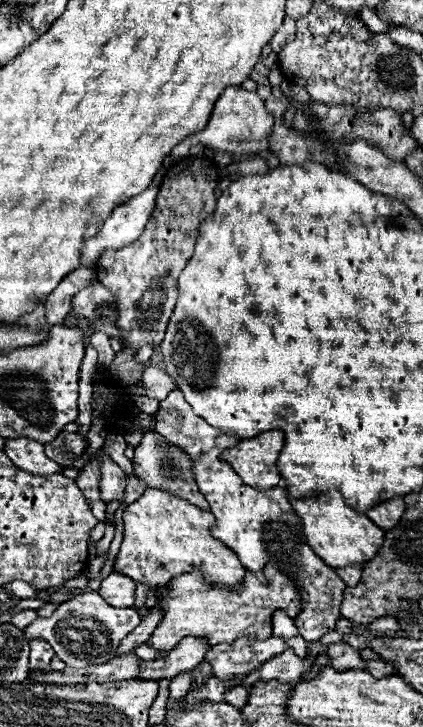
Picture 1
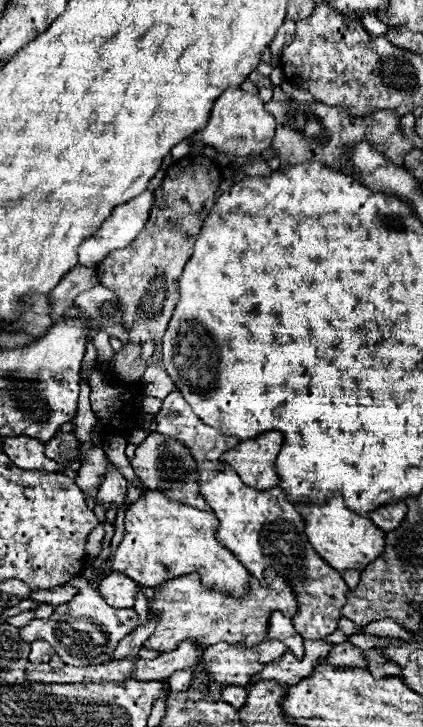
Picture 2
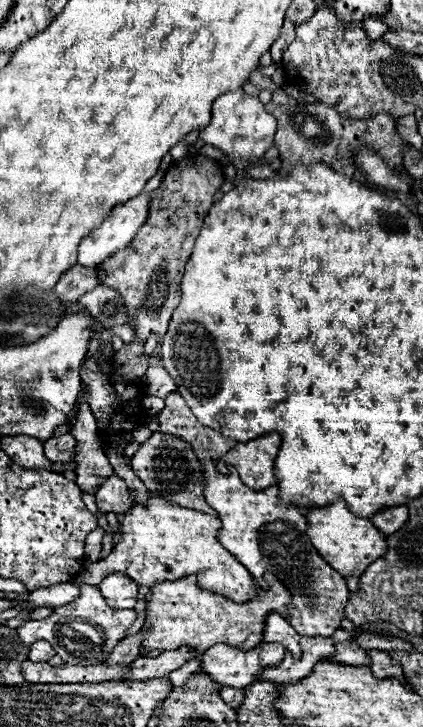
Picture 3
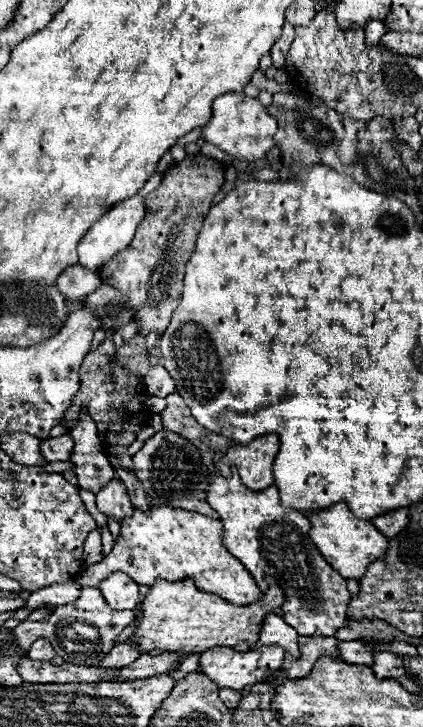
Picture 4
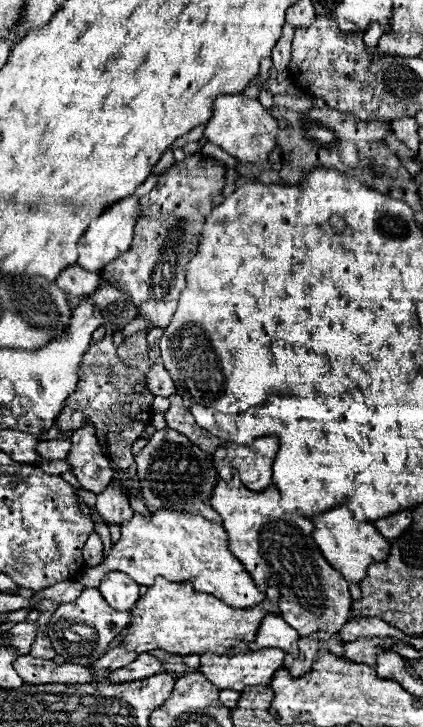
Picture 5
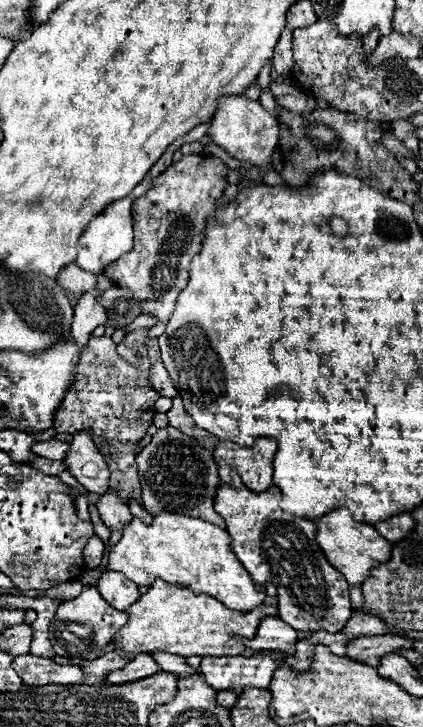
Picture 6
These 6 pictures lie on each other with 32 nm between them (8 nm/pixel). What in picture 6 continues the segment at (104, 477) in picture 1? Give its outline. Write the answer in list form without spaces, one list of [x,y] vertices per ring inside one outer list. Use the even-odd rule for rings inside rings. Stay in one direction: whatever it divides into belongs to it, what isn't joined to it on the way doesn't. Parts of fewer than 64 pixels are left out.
[[[106,490],[100,496],[96,508],[98,508],[104,524],[108,528],[116,528],[118,532],[122,532],[122,528],[132,522],[132,514],[128,510],[128,504],[124,500],[120,500],[118,492],[114,492],[114,490]]]

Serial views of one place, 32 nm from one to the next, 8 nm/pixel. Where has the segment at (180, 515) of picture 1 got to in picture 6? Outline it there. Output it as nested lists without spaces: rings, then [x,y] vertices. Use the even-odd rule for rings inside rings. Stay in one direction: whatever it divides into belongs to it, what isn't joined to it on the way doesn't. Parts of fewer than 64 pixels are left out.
[[[158,512],[152,524],[144,524],[142,518],[134,518],[124,526],[120,542],[110,550],[108,564],[102,572],[88,570],[82,574],[80,582],[86,586],[94,586],[104,572],[124,572],[130,580],[142,586],[150,586],[156,578],[162,578],[170,584],[190,586],[196,594],[210,594],[232,610],[246,612],[252,606],[264,602],[264,592],[256,590],[246,568],[234,556],[230,548],[230,536],[226,530],[218,528],[212,522],[202,518],[174,514],[174,512]]]

